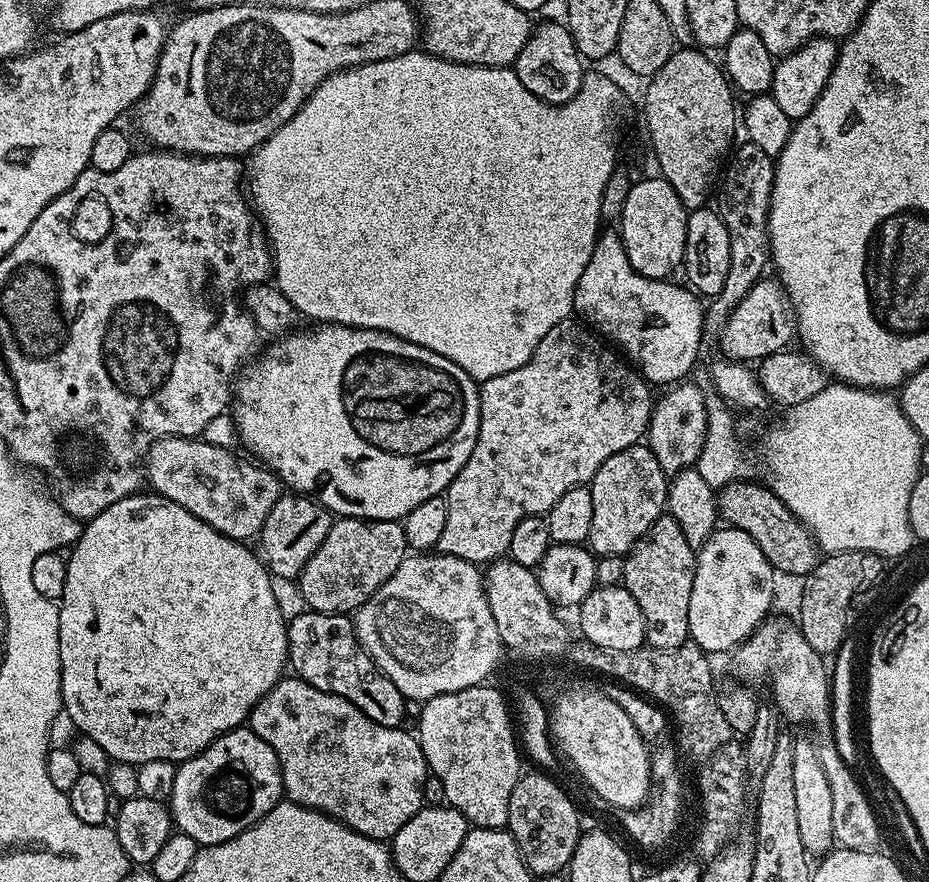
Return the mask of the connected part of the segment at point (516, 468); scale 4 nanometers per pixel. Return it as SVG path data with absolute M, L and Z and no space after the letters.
M572 318L558 322L558 326L554 326L554 330L550 330L550 334L546 334L546 338L542 338L542 342L538 342L538 350L534 350L531 360L518 366L518 370L510 370L510 374L498 374L498 378L485 380L479 385L479 389L478 438L474 442L474 450L470 454L466 466L462 466L462 470L458 470L454 482L450 482L448 487L446 530L442 530L442 538L438 538L435 551L441 556L453 556L477 566L487 566L494 560L508 556L510 538L514 538L514 528L518 526L518 522L522 522L522 518L544 516L552 509L554 502L558 502L558 498L562 498L562 494L566 494L571 488L579 488L592 481L594 474L598 474L598 466L602 466L602 462L606 462L606 458L618 454L618 450L626 450L645 439L648 424L652 420L654 395L652 396L653 389L648 381L627 359L617 355L595 331L589 330L583 323Z

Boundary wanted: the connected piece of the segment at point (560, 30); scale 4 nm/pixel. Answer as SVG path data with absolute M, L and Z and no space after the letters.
M537 23L512 69L526 90L530 90L540 100L548 104L565 104L581 88L586 75L583 64L583 57L577 50L572 33L563 23Z

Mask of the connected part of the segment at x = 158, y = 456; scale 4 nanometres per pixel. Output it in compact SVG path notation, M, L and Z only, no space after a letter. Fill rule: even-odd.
M167 436L156 440L148 450L144 459L144 474L157 495L164 496L168 501L176 502L190 514L213 526L223 536L241 542L257 537L268 512L283 495L284 485L279 476L267 468L251 462L240 462L229 448L211 444L203 438Z

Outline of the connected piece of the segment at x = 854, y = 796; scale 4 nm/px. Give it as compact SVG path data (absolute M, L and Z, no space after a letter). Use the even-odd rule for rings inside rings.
M767 617L747 640L735 648L732 668L737 679L752 682L768 682L772 690L773 704L785 721L806 722L812 726L814 743L818 750L819 765L825 771L833 799L833 839L844 848L859 852L873 851L879 844L880 820L869 804L861 781L856 780L849 765L843 762L832 736L830 720L830 674L823 655L806 642L800 628L782 619Z

